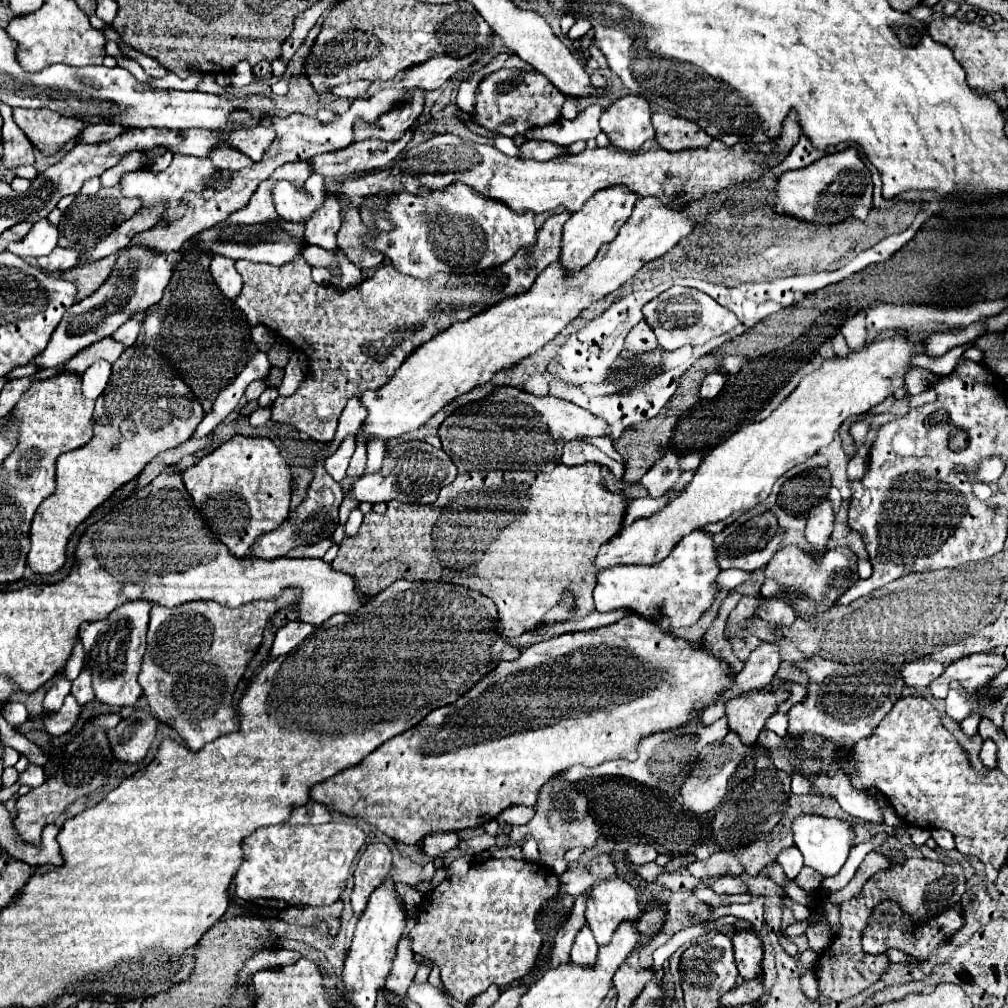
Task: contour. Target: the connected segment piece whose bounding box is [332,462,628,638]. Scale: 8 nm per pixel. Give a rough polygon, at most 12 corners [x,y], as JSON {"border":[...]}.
{"border":[[594,462],[458,474],[388,502],[332,568],[438,580],[516,638],[576,594],[628,498]]}

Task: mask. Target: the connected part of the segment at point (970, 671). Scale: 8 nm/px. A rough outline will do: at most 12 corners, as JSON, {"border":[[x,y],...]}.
{"border":[[972,654],[946,666],[932,682],[946,698],[948,682],[974,693],[1004,666],[1002,654]]}

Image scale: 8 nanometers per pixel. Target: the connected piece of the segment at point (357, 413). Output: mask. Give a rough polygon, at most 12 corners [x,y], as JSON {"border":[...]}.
{"border":[[360,397],[344,408],[328,454],[349,435],[356,435],[366,408]]}

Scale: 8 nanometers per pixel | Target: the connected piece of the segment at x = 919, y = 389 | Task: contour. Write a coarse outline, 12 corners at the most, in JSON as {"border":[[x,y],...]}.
{"border":[[912,368],[906,375],[907,392],[926,391],[939,376]]}

